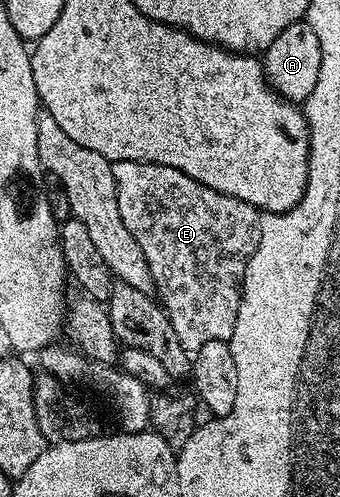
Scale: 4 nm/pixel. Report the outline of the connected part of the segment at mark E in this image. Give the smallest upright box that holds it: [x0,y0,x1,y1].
[112,160,261,354]

